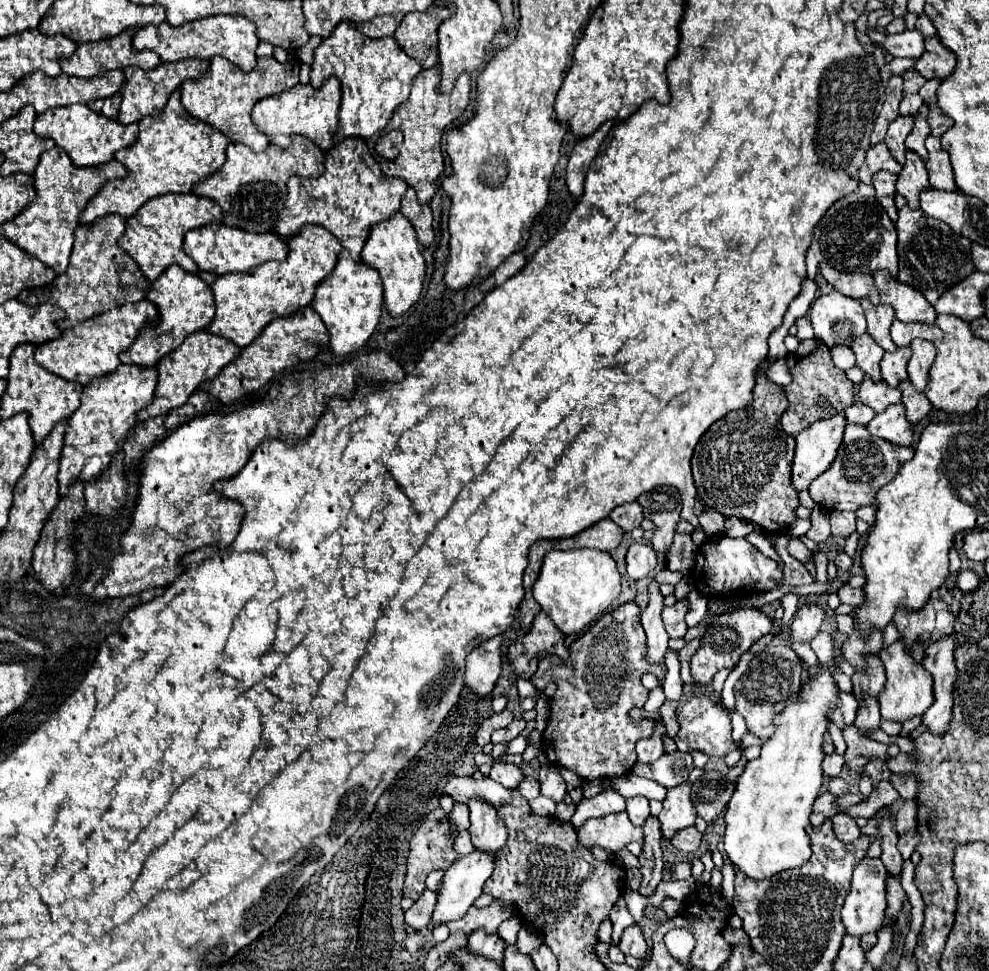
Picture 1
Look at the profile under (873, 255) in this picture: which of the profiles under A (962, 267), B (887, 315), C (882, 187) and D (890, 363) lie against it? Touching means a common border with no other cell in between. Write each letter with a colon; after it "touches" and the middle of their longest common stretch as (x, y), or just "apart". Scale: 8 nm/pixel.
A: touches (896, 248)
B: apart
C: touches (884, 209)
D: apart

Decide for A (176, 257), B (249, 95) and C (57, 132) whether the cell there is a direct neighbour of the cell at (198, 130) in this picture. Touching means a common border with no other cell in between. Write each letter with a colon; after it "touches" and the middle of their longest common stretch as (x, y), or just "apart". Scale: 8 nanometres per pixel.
A: touches (156, 197)
B: touches (199, 119)
C: touches (131, 144)

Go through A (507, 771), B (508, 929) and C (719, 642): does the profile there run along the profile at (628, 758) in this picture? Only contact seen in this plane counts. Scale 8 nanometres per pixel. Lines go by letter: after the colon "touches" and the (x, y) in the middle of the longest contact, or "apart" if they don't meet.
A: apart
B: apart
C: apart

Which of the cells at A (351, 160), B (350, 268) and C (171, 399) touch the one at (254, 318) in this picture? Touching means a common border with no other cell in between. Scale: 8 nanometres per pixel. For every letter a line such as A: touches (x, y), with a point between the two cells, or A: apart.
A: touches (321, 227)
B: touches (325, 278)
C: touches (223, 337)

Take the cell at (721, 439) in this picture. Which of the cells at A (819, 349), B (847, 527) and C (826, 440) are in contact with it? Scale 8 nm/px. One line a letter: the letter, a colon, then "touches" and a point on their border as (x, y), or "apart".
A: touches (783, 413)
B: apart
C: touches (791, 466)

